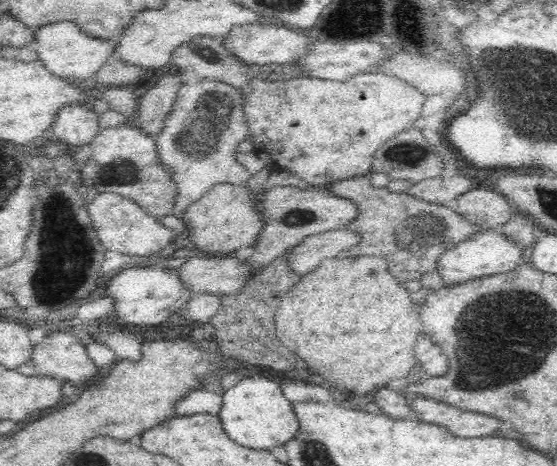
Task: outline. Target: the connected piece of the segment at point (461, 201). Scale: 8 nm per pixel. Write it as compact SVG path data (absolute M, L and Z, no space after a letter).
M470 189L457 199L457 212L468 222L481 226L506 224L515 210L496 190Z

